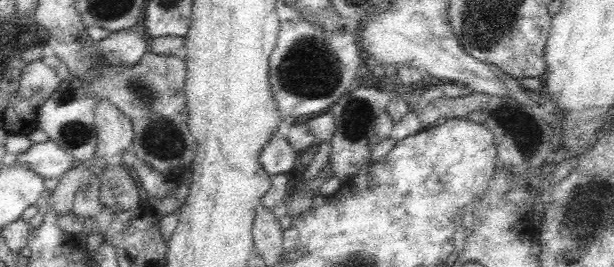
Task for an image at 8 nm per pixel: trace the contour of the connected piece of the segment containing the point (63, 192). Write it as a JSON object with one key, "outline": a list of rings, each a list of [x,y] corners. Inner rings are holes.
{"outline":[[[75,165],[72,170],[59,178],[59,183],[49,196],[53,212],[59,216],[72,212],[75,193],[81,184],[89,179],[89,174],[87,165]]]}

